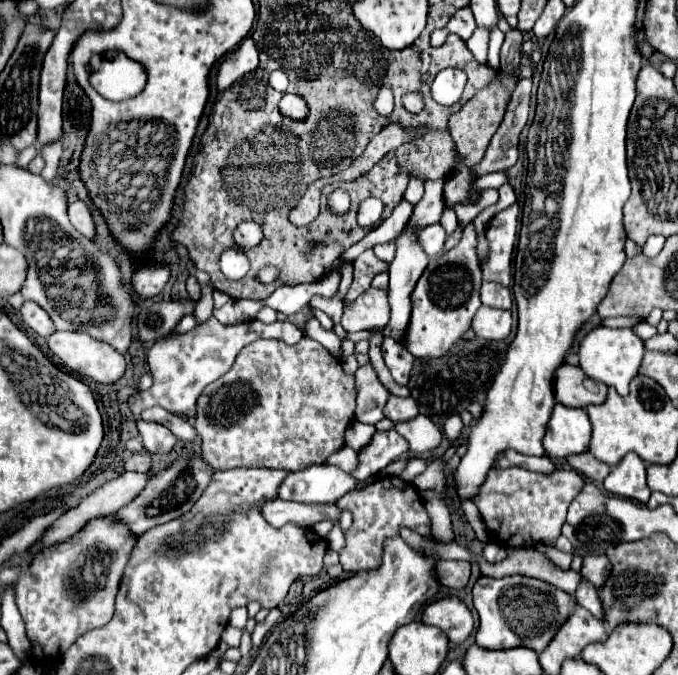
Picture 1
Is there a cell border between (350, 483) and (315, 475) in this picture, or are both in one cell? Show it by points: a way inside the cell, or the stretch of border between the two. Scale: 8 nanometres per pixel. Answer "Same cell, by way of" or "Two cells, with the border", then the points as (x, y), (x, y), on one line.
Same cell, by way of (332, 477)

